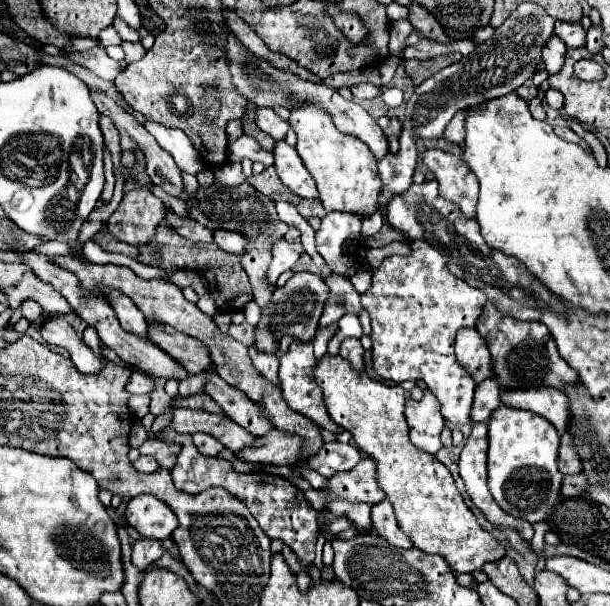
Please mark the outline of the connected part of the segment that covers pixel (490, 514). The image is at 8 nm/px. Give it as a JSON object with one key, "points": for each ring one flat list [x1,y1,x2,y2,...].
{"points":[[476,423,476,425,474,425,474,429,472,429,472,433,470,433,470,437,468,437,468,441,466,441,462,453,460,453,460,461,458,461,460,477,464,479,464,485,466,485,466,491,468,491,470,499,472,499,472,503,482,511,482,515,484,515,490,523,494,523,496,527,514,529,522,539,530,541,532,535,534,535,534,529,530,527,530,523,524,521,524,519,516,519,516,517,508,515,506,511,502,511,502,509,496,505,496,501,494,501,494,497,492,497,492,493,490,493,490,489,488,489,488,469,486,469,488,435,486,435,486,433,488,433,488,425,486,425,486,423]]}

